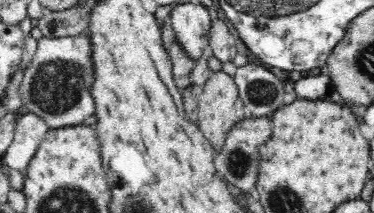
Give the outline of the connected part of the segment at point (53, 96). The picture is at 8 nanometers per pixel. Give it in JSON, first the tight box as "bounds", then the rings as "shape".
{"bounds":[19,32,95,129],"shape":[[[88,32],[58,39],[43,36],[37,40],[36,53],[24,70],[19,86],[23,110],[37,114],[52,129],[80,125],[88,116],[95,114],[91,95],[94,80]]]}

